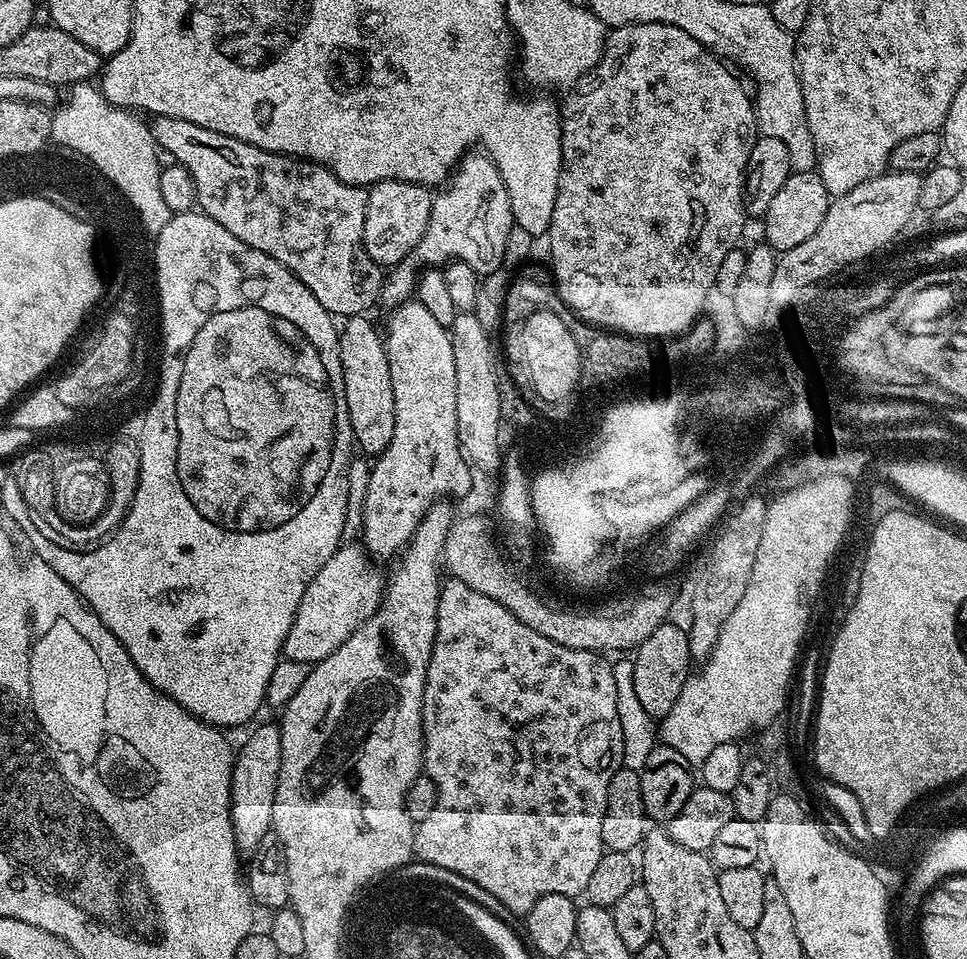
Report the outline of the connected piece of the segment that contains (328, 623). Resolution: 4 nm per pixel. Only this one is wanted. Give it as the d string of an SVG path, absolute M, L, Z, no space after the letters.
M341 543L330 562L326 562L306 586L306 594L302 594L302 602L298 602L294 622L284 639L283 659L315 666L319 660L334 654L334 650L378 610L384 598L385 577L380 577L379 570L372 565L375 563L359 543L348 543Z

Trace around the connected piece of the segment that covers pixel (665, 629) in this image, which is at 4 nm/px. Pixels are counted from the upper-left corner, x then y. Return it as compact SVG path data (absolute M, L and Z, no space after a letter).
M665 622L641 642L631 657L634 672L634 689L638 699L642 702L646 713L655 718L662 718L678 702L678 694L682 694L682 686L688 681L690 669L694 664L690 654L688 633L683 627Z

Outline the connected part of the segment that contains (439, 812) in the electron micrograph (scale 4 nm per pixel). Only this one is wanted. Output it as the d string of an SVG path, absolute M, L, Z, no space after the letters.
M451 578L443 581L440 597L438 598L438 610L436 611L436 637L432 646L432 657L428 662L428 669L426 670L424 705L422 706L422 730L424 731L422 772L423 775L429 776L433 780L434 786L437 787L437 802L430 812L430 816L425 821L416 824L416 851L414 856L417 861L446 867L447 870L456 871L463 877L470 878L473 882L478 882L478 885L482 886L488 893L494 894L499 902L502 902L508 910L515 914L526 914L534 906L534 902L538 902L538 898L542 898L546 894L562 894L563 896L576 898L579 897L579 892L580 895L587 893L590 878L594 875L594 870L606 851L602 842L602 818L606 814L606 798L608 797L610 778L614 778L614 774L623 765L623 736L622 728L619 726L618 707L615 701L617 691L615 689L614 670L612 669L612 664L608 660L607 662L604 660L607 659L601 653L591 652L590 650L574 650L570 646L562 646L558 642L550 642L550 638L542 638L542 634L538 634L538 630L530 630L530 626L518 622L518 618L514 618L514 614L510 614L510 610L506 610L506 606L494 602L494 598L490 598L486 594L478 594L478 590L470 590L470 586L466 586L466 582Z

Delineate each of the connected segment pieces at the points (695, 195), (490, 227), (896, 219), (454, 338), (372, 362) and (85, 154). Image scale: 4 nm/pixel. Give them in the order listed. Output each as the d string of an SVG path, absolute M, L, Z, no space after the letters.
M662 22L627 24L607 33L600 60L567 89L565 96L568 97L560 104L560 177L546 241L548 252L552 255L554 287L581 320L633 338L671 338L685 332L703 313L700 311L708 295L713 295L722 258L726 258L726 254L741 243L740 235L744 232L746 221L744 174L748 171L750 150L758 135L753 97L749 89L747 92L740 85L739 78L731 70L721 57L704 48L702 42L690 38L686 30L678 30L678 26Z
M476 154L460 157L452 175L433 195L426 234L422 234L411 258L403 264L395 265L389 271L392 273L383 277L379 303L385 304L385 309L395 308L415 293L418 279L415 260L420 266L443 266L453 260L461 260L481 277L489 277L492 272L501 271L506 254L506 238L510 238L510 230L514 226L510 198L491 158L487 154L472 155Z
M888 170L883 176L870 178L854 186L854 190L835 197L829 203L826 218L822 218L822 226L818 226L806 242L794 246L794 250L776 256L775 285L787 291L800 289L801 285L831 272L836 265L846 267L858 263L867 248L876 252L889 247L893 243L891 240L911 222L912 215L917 215L920 177L918 172Z
M460 310L457 311L450 326L448 337L454 346L454 414L460 453L472 477L480 478L480 475L495 477L501 471L502 446L498 442L498 429L496 429L496 386L492 382L490 365L494 348L488 342L490 333L482 328L472 310Z
M367 315L349 316L339 329L342 382L346 390L346 410L352 438L365 457L381 456L394 438L394 386L390 386L390 362L383 335L376 333Z
M95 83L73 84L67 92L68 97L65 100L63 97L52 112L51 143L69 153L77 152L84 160L95 161L102 174L112 176L124 188L124 192L131 196L148 228L160 228L167 213L159 190L160 168L155 157L156 139L152 137L151 127L145 121L143 124L135 120L131 111L117 108L105 100L103 92L98 90Z

